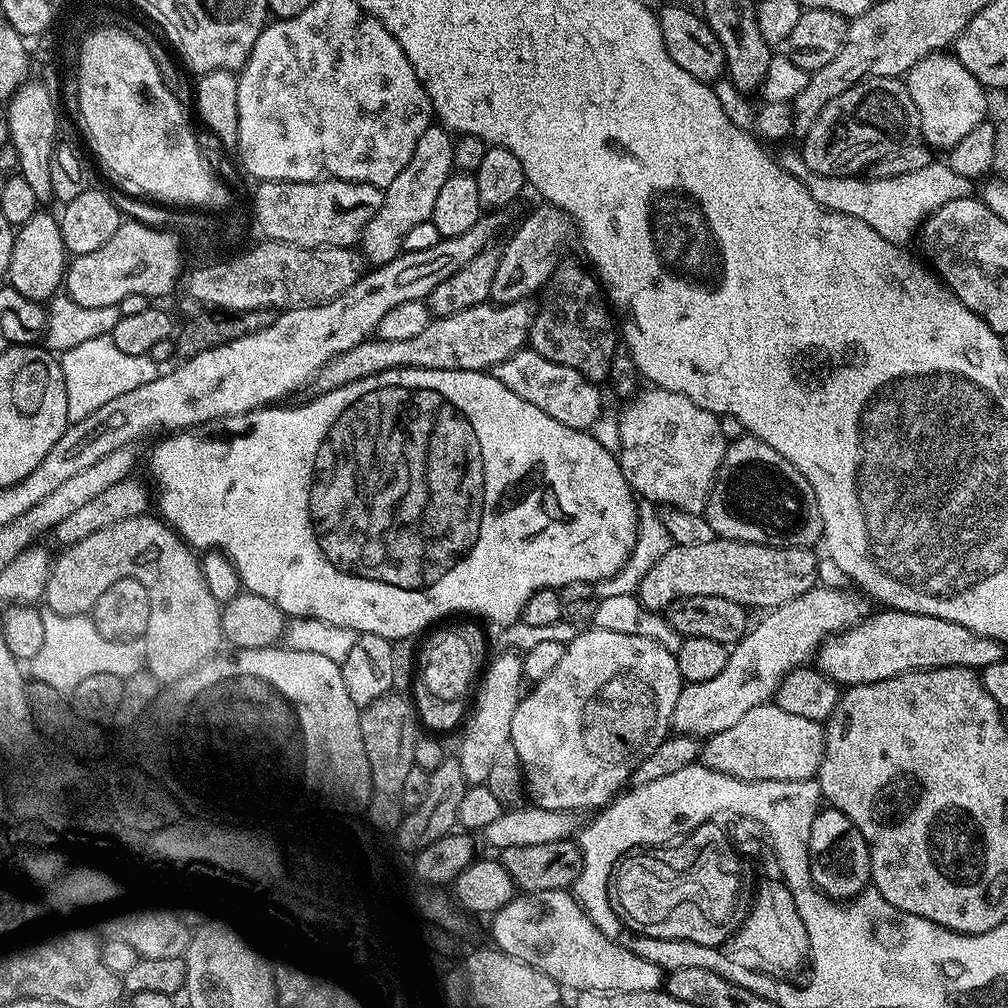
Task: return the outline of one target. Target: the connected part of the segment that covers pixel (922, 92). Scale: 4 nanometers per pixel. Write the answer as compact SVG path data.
M944 50L931 52L906 73L906 83L910 98L914 98L914 106L918 106L920 136L925 145L942 146L947 150L966 138L964 104L972 104L972 96L980 96L986 89L970 70L966 70L966 66L962 66L956 55Z

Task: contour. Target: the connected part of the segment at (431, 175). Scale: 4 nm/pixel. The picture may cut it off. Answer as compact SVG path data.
M443 126L430 127L426 130L426 134L422 134L422 138L418 138L418 146L410 162L406 162L398 178L391 180L383 189L382 206L359 233L358 247L364 251L363 259L365 261L368 259L369 265L379 266L393 260L400 255L404 239L410 230L413 230L418 223L431 221L434 201L438 199L438 190L442 190L442 182L446 182L454 172L453 143L449 129Z

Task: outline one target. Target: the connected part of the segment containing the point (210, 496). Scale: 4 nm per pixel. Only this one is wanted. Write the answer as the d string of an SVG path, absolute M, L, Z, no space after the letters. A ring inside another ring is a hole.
M395 368L395 369L394 369L394 370L386 370L386 371L385 371L385 372L383 372L383 373L382 373L382 374L374 374L374 375L373 375L373 376L371 376L371 377L370 377L370 378L362 378L362 379L361 379L361 380L359 380L359 381L358 381L358 382L350 382L350 383L349 383L349 384L347 384L347 385L346 385L346 386L342 386L342 387L341 387L341 388L335 388L335 389L334 389L334 390L330 390L330 391L329 391L329 392L320 392L320 393L319 393L319 395L317 395L317 397L318 397L318 398L317 398L317 400L312 400L312 401L310 401L310 402L309 402L309 404L304 404L304 405L302 405L302 406L301 406L301 408L276 408L276 407L280 407L280 406L265 406L265 407L262 407L262 408L257 408L257 409L256 409L256 411L254 411L254 412L246 412L246 413L243 413L243 414L241 414L241 415L238 415L238 416L230 416L230 417L227 417L227 419L225 419L225 420L224 420L224 421L223 421L223 424L222 424L222 427L224 427L224 432L225 432L225 436L195 436L195 435L196 435L196 434L197 434L197 433L196 433L196 432L195 432L195 431L192 431L192 430L184 430L184 431L181 431L181 432L180 432L180 433L179 433L179 434L172 434L172 435L169 435L169 436L172 436L172 437L170 437L170 438L169 438L169 440L166 440L166 441L164 441L164 442L163 442L163 443L162 443L162 444L160 444L160 445L158 445L158 446L157 446L157 448L156 448L156 449L154 449L154 450L153 450L153 452L152 452L152 472L153 472L153 474L154 474L154 475L156 475L156 476L157 476L157 478L158 478L158 479L160 479L160 480L161 480L161 482L162 482L162 483L164 483L164 490L163 490L163 491L162 491L162 492L161 492L161 494L160 494L160 508L161 508L161 510L162 510L162 511L164 511L164 513L162 513L162 516L163 516L163 519L164 519L164 520L165 520L165 521L167 521L167 523L169 523L169 524L171 524L171 525L172 525L172 526L173 526L173 527L174 527L174 528L176 528L176 529L178 529L178 531L179 531L179 533L180 533L180 535L181 535L181 536L183 536L183 537L184 537L184 539L185 539L185 540L187 540L187 541L189 541L189 542L191 542L191 543L192 543L192 544L193 544L193 545L196 545L196 546L199 546L199 544L201 544L201 546L202 546L202 547L204 547L204 548L216 548L216 547L218 547L218 546L219 546L219 544L221 544L221 546L222 546L222 547L224 547L224 548L225 548L225 550L226 550L226 551L228 551L228 552L229 552L229 554L230 554L230 555L232 555L232 558L233 558L233 560L234 560L234 561L235 561L235 562L236 562L236 566L237 566L237 568L238 568L238 569L239 569L239 570L240 570L240 580L241 580L241 582L242 582L242 583L244 583L244 584L241 584L241 585L243 585L243 587L244 587L244 588L245 588L245 589L247 589L247 591L249 591L249 592L254 592L254 593L256 593L256 594L262 594L262 596L263 596L263 597L264 597L264 598L270 598L270 602L274 602L274 603L275 603L275 604L276 604L276 605L278 605L278 607L280 607L280 609L282 609L282 611L284 611L284 615L285 615L285 617L288 617L288 618L295 618L295 617L298 617L298 616L317 616L317 617L319 617L319 619L320 619L320 620L326 620L326 621L328 621L328 622L334 622L334 623L335 623L335 624L341 624L341 625L342 625L342 626L346 626L346 627L347 627L347 628L353 628L353 629L355 629L355 631L356 631L356 632L357 632L357 633L358 633L358 634L363 634L363 633L365 633L365 632L369 632L369 633L370 633L370 634L378 634L378 635L379 635L379 636L381 636L381 637L382 637L382 638L386 638L386 639L387 639L387 640L391 640L391 641L395 641L395 640L398 640L398 639L404 639L404 638L406 638L406 637L407 637L407 636L413 636L413 637L415 637L415 638L416 638L416 637L419 637L419 636L420 636L420 634L419 634L419 632L420 632L420 631L422 631L422 630L423 630L423 628L428 628L428 627L429 627L429 628L428 628L428 629L431 629L431 628L432 628L432 627L433 627L433 625L435 625L435 624L436 624L436 623L437 623L437 622L440 622L440 621L436 621L436 622L435 622L435 620L440 620L440 619L442 619L442 618L443 618L443 616L448 616L448 615L450 615L450 614L451 614L451 612L473 612L473 614L474 614L474 615L476 615L476 616L485 616L485 618L486 618L486 619L488 619L488 620L493 620L493 622L494 622L494 623L496 623L496 624L500 624L500 625L499 625L499 626L507 626L507 625L509 625L509 624L511 624L511 623L513 623L513 622L516 622L516 621L519 621L519 620L520 620L520 619L521 619L521 616L522 616L522 613L523 613L523 610L524 610L524 607L525 607L525 606L526 606L526 604L527 604L527 603L528 603L528 602L530 602L530 598L531 598L531 597L532 597L532 595L533 595L533 594L534 594L534 593L536 593L536 592L537 592L537 591L538 591L538 590L542 590L542 589L543 589L543 588L555 588L555 589L557 589L557 590L559 590L559 589L562 589L562 588L565 588L565 586L567 586L567 584L590 584L590 585L595 585L595 584L596 584L596 583L597 583L597 582L599 582L599 581L602 581L602 580L609 580L609 578L611 578L611 576L614 576L614 575L616 575L616 574L618 574L618 573L619 573L619 572L621 572L621 571L622 571L622 569L623 569L623 568L624 568L624 564L625 564L625 563L627 563L627 561L628 561L628 558L629 558L629 556L630 556L630 555L632 555L632 550L633 550L633 548L634 548L634 547L635 547L635 545L636 545L636 536L637 536L637 533L638 533L638 496L637 496L637 493L636 493L636 492L635 492L635 491L634 491L634 490L633 490L633 488L632 488L632 487L631 487L631 486L629 486L629 485L628 485L628 479L626 479L626 478L625 478L625 477L624 477L624 471L622 471L622 470L621 470L621 469L620 469L620 462L619 462L619 459L617 459L617 457L616 457L616 456L615 456L615 455L613 455L613 453L612 453L612 452L611 452L611 451L609 451L609 449L607 449L607 448L604 448L604 447L602 447L602 445L601 445L601 444L600 444L600 443L599 443L599 442L597 442L597 440L595 440L595 438L593 438L593 436L592 436L592 434L591 434L591 431L588 431L588 430L581 430L581 429L579 429L579 428L571 428L571 427L570 427L570 426L562 426L562 422L558 422L558 421L557 421L557 420L555 420L555 419L554 419L554 418L550 418L550 414L542 414L542 410L538 410L538 406L530 406L530 402L526 402L526 398L518 398L518 394L514 394L514 390L506 390L506 386L502 386L502 382L498 382L498 378L494 378L494 377L493 377L493 376L492 376L492 375L490 375L490 374L489 374L489 373L488 373L488 372L487 372L487 371L484 371L484 370L481 370L481 371L479 371L479 372L467 372L467 371L466 371L466 370L434 370L434 369L433 369L433 368Z

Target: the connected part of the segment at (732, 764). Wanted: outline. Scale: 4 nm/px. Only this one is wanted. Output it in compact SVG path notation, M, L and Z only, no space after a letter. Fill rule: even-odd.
M774 702L759 704L754 706L754 710L746 710L745 716L734 722L734 726L707 737L700 750L699 763L712 772L721 772L739 780L782 780L782 772L778 774L778 752L788 744L786 736L790 732L790 724L794 740L812 738L812 734L818 734L821 728L819 723L808 718L786 713Z

